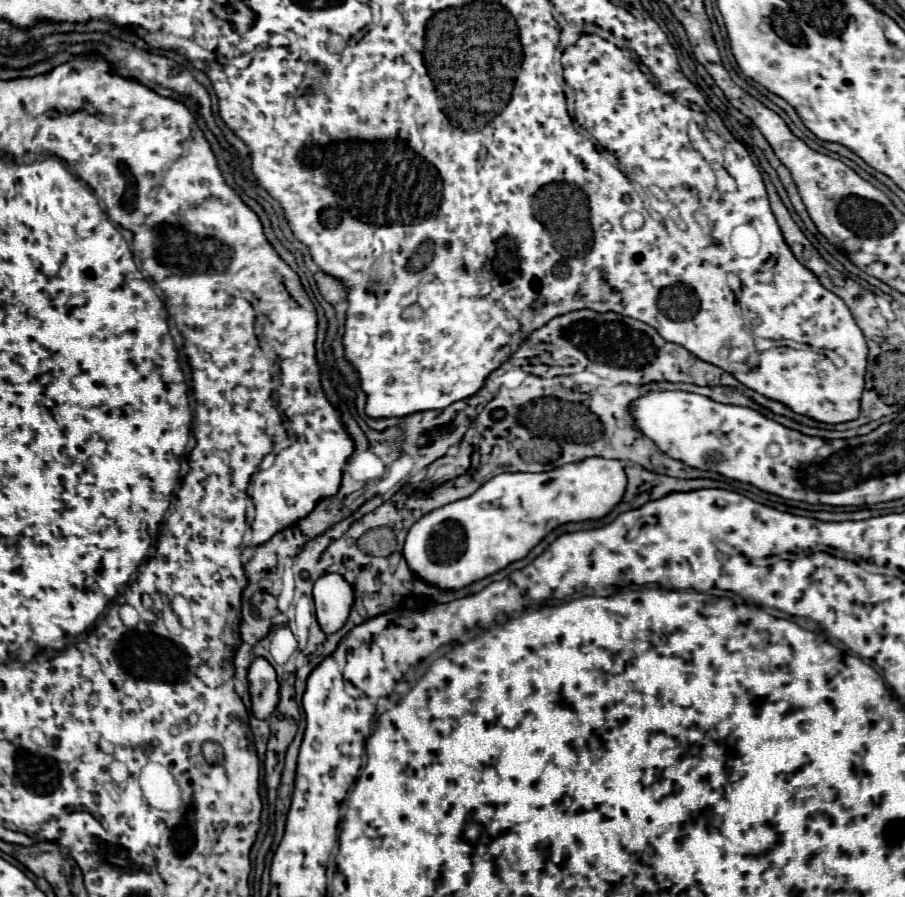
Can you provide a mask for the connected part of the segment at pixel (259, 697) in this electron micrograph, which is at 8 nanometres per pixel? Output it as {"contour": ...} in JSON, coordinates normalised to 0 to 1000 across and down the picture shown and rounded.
{"contour":[[[283,732],[281,739],[276,741],[274,759],[276,759],[278,795],[285,802],[294,802],[303,793],[303,786],[307,784],[307,759],[303,744],[294,735]]]}

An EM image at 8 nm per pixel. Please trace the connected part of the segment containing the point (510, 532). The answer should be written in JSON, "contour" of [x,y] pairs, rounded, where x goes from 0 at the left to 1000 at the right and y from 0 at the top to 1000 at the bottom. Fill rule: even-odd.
{"contour":[[[667,509],[621,518],[608,527],[555,527],[524,552],[460,581],[444,616],[460,645],[488,659],[504,659],[579,623],[617,585],[670,576],[687,559],[690,545],[690,518]]]}

